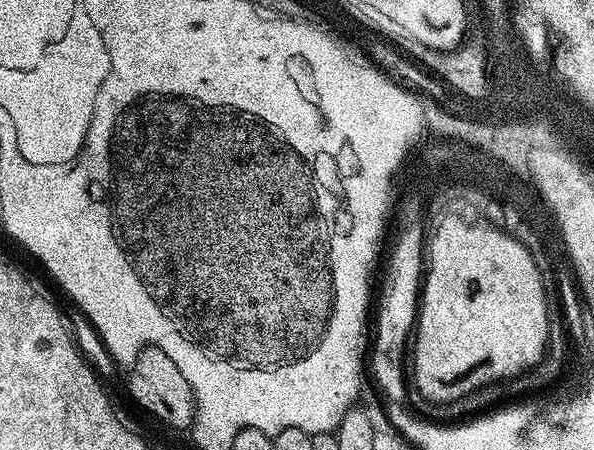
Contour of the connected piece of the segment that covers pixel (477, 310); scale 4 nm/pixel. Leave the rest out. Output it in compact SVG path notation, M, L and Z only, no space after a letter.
M446 215L437 226L429 240L427 271L419 296L413 380L417 383L414 384L416 391L425 399L447 403L488 383L509 380L540 365L549 341L548 307L540 271L520 240L490 223L474 222L460 215Z

